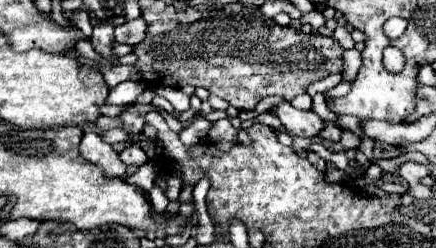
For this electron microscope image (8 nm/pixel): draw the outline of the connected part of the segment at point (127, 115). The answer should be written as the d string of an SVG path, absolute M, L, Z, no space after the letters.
M125 104L119 120L123 122L123 130L127 130L129 138L137 138L145 126L145 114L155 110L153 104Z

